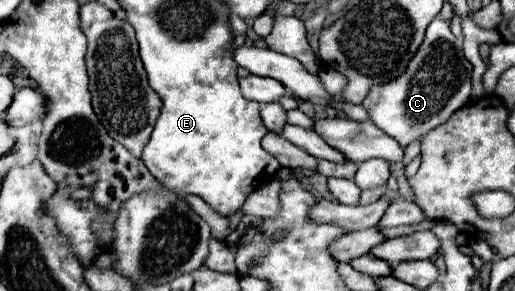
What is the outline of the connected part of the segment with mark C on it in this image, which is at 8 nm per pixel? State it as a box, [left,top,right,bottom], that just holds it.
[363,18,473,148]

